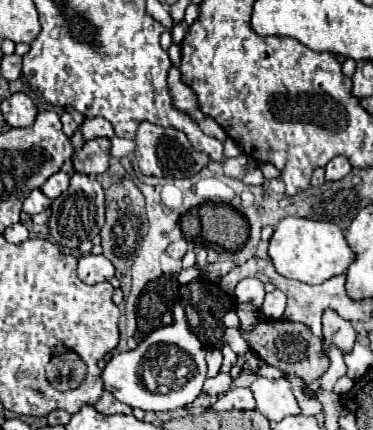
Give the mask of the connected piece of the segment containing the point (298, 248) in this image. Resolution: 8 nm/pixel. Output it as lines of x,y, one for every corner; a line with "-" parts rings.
285,217
277,227
269,241
269,257
277,273
289,279
305,281
309,285
317,285
327,281
329,277
341,275
355,261
355,253
349,247
343,231
331,221
313,221
301,217

